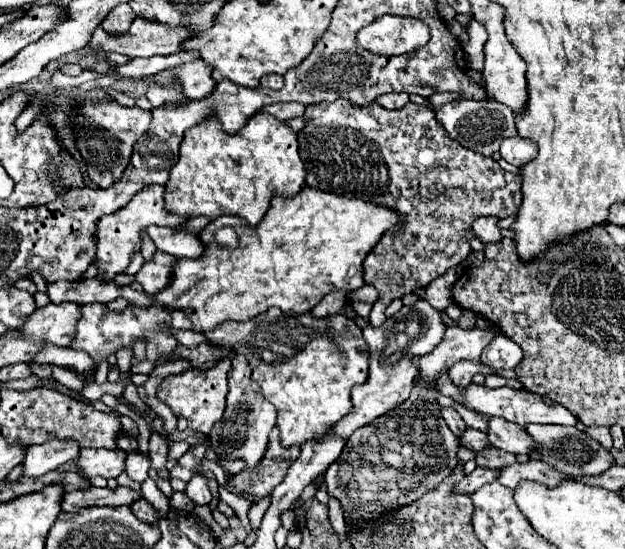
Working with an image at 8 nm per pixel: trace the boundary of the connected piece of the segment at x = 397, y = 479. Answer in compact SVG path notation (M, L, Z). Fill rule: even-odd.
M447 325L445 337L437 349L411 359L413 365L417 365L419 375L409 399L393 411L377 417L373 423L357 429L357 433L347 439L343 453L325 473L325 487L329 497L339 499L349 527L357 529L359 525L361 529L365 521L373 521L375 517L383 517L403 505L411 505L451 477L457 467L455 453L459 449L459 439L441 417L441 405L437 403L441 393L435 389L437 377L445 373L445 369L451 369L457 361L467 359L481 363L481 351L487 345L487 329L461 329Z

